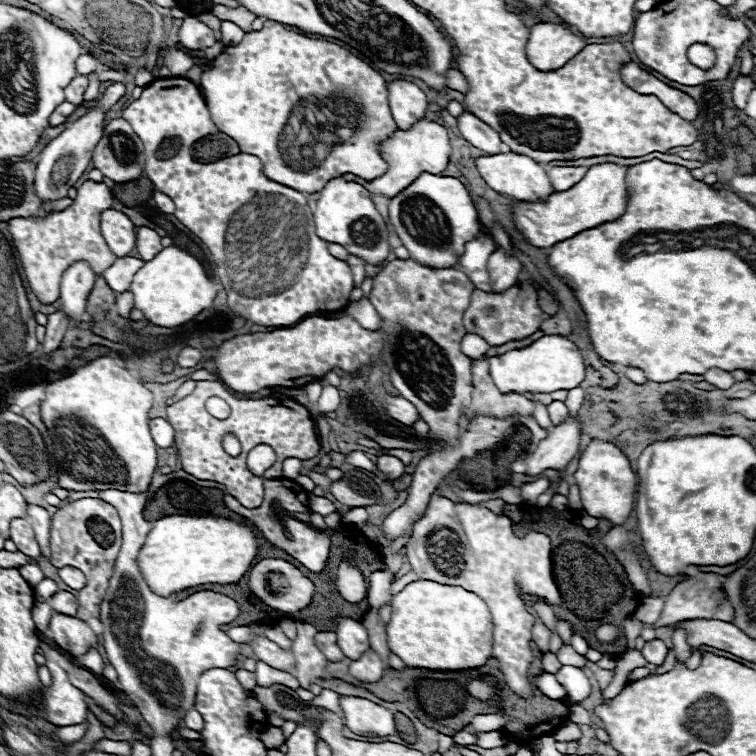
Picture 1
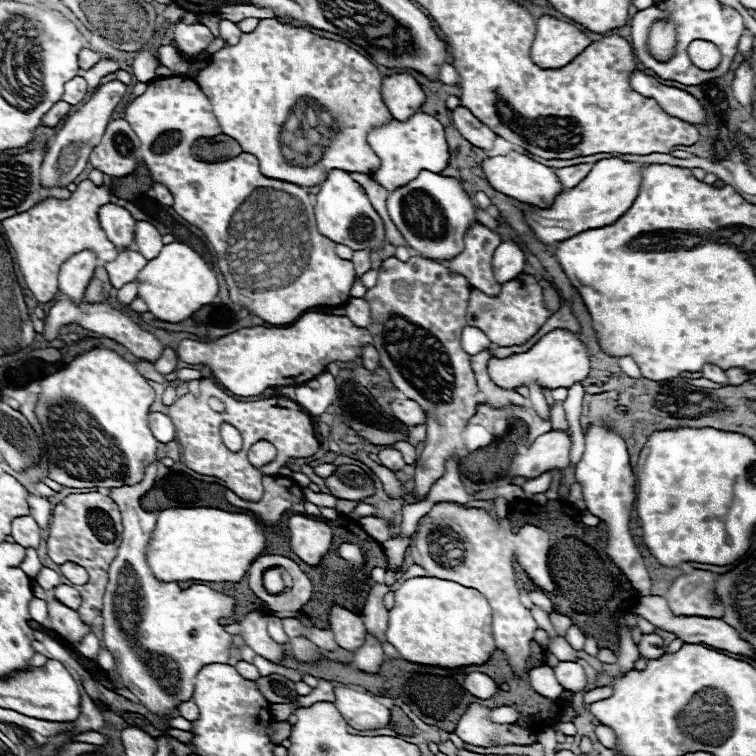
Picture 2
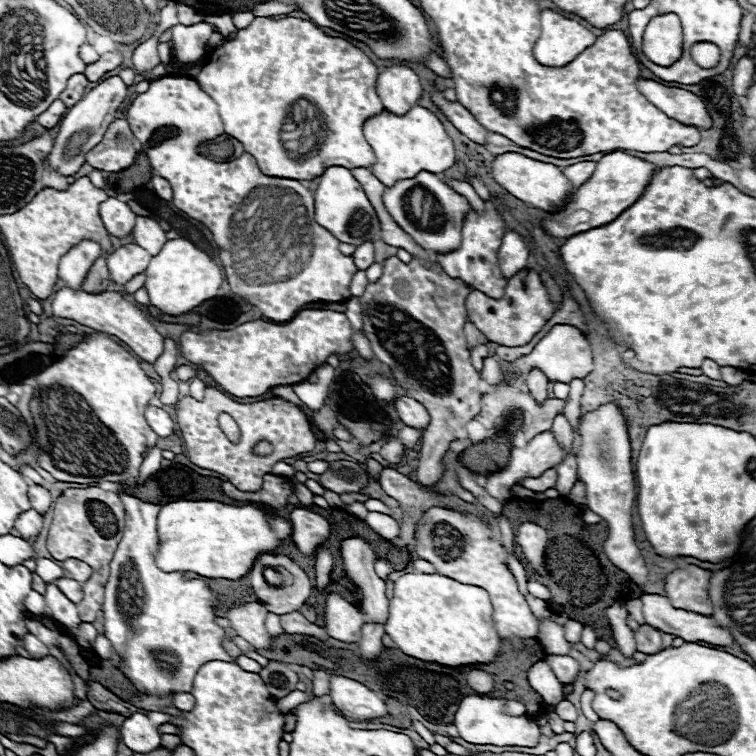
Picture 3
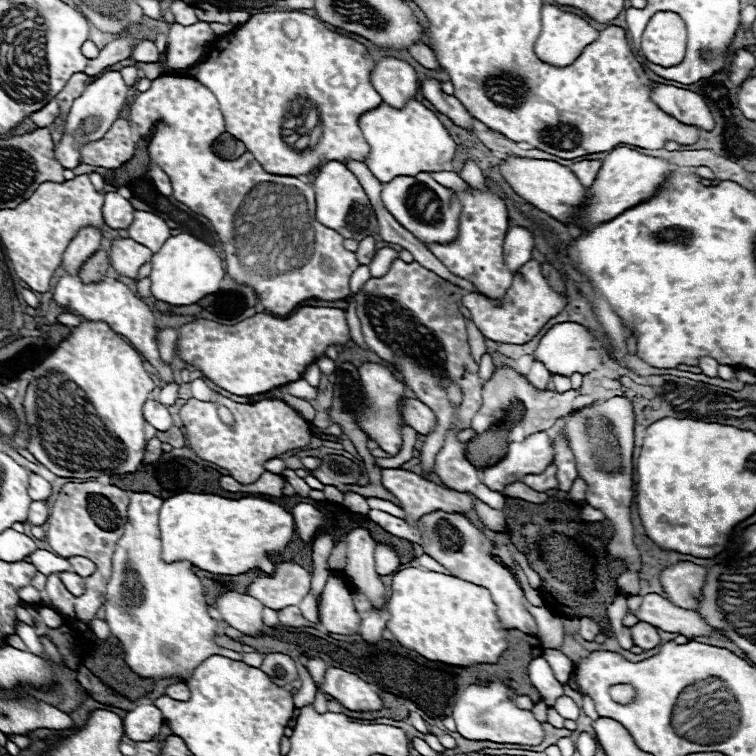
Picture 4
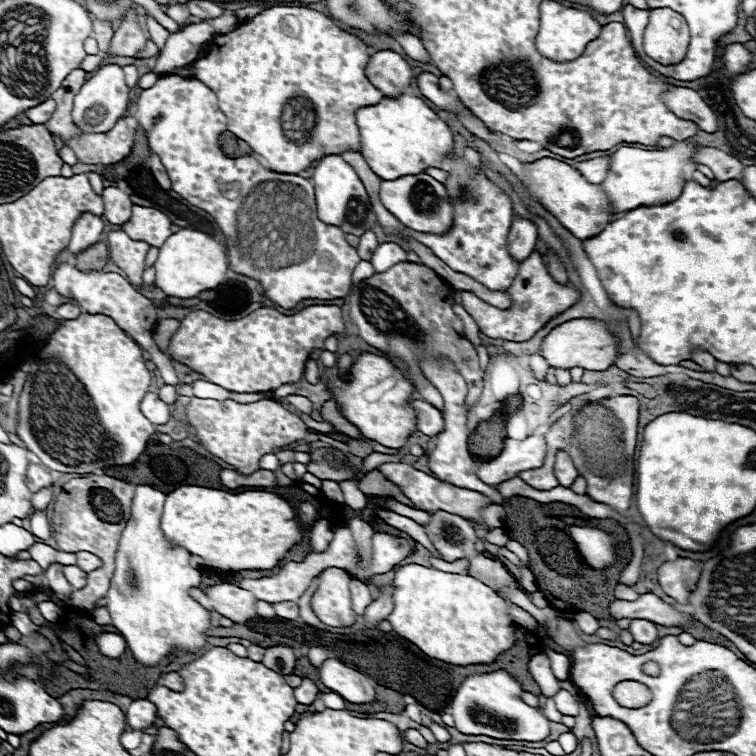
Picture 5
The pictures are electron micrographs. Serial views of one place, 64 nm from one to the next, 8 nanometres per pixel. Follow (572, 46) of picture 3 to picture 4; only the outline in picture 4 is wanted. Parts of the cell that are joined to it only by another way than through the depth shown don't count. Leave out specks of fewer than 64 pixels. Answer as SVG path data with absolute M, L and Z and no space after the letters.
M544 4L542 30L536 40L534 52L542 62L554 66L568 66L596 38L598 30L586 18L564 12L554 4Z

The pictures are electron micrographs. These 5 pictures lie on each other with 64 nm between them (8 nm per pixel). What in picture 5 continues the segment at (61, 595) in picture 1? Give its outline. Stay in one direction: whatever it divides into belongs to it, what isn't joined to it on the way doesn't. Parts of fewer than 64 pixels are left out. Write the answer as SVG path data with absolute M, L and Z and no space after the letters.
M76 564L64 566L64 576L68 578L68 582L72 584L74 590L80 590L86 586L86 572L82 572L82 568L78 568Z

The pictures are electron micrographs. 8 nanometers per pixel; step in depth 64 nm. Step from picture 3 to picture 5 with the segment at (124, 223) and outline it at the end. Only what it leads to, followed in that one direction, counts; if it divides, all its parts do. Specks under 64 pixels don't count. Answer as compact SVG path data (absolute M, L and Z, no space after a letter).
M108 186L102 192L104 200L104 218L116 226L122 226L130 219L132 202L130 196L118 186Z

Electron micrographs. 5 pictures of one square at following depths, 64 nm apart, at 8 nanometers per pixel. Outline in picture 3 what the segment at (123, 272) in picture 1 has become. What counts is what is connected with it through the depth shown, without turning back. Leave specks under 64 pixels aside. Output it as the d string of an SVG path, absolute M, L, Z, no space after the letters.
M128 242L120 248L116 248L108 258L106 258L106 264L108 264L108 270L110 270L110 278L116 282L116 284L126 284L130 278L134 278L136 274L140 274L148 262L150 262L150 254L140 248L138 244L134 242Z

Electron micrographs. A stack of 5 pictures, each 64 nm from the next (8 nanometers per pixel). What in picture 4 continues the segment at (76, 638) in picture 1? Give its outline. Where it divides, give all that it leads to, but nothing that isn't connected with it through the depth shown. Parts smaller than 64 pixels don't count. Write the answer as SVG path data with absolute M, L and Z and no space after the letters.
M58 572L50 574L46 578L46 596L48 596L48 602L50 606L54 606L62 616L66 618L76 618L74 614L74 604L72 604L72 594L66 590L66 586L62 584Z

